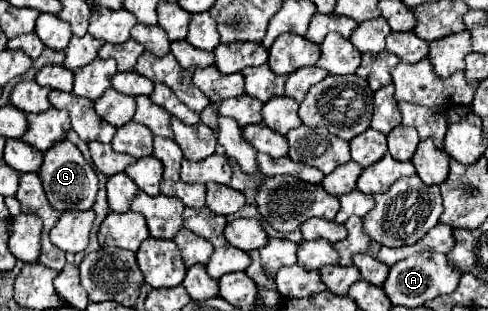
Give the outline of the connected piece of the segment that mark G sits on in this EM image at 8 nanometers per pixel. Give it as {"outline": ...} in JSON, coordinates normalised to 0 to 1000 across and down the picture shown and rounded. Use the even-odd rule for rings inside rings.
{"outline":[[[131,450],[127,463],[107,469],[94,495],[90,495],[90,527],[78,553],[94,637],[107,656],[107,669],[123,675],[123,682],[139,682],[139,675],[184,675],[193,643],[197,643],[197,617],[201,617],[201,572],[197,553],[189,547],[189,534],[172,514],[168,489],[139,450]]]}

